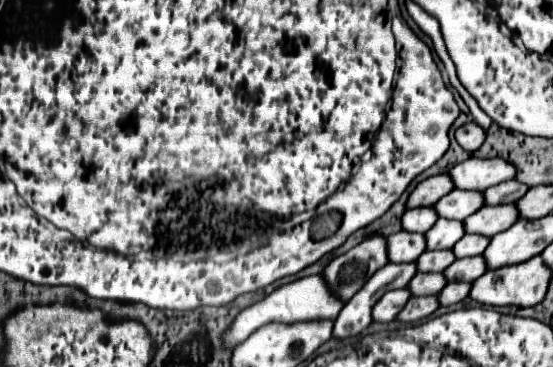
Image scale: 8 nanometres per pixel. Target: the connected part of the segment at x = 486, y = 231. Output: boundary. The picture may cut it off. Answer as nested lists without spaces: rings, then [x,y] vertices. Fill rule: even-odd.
[[[514,204],[482,206],[476,214],[468,216],[464,220],[464,232],[492,238],[498,232],[508,230],[516,220],[518,220],[518,212],[516,212]]]

